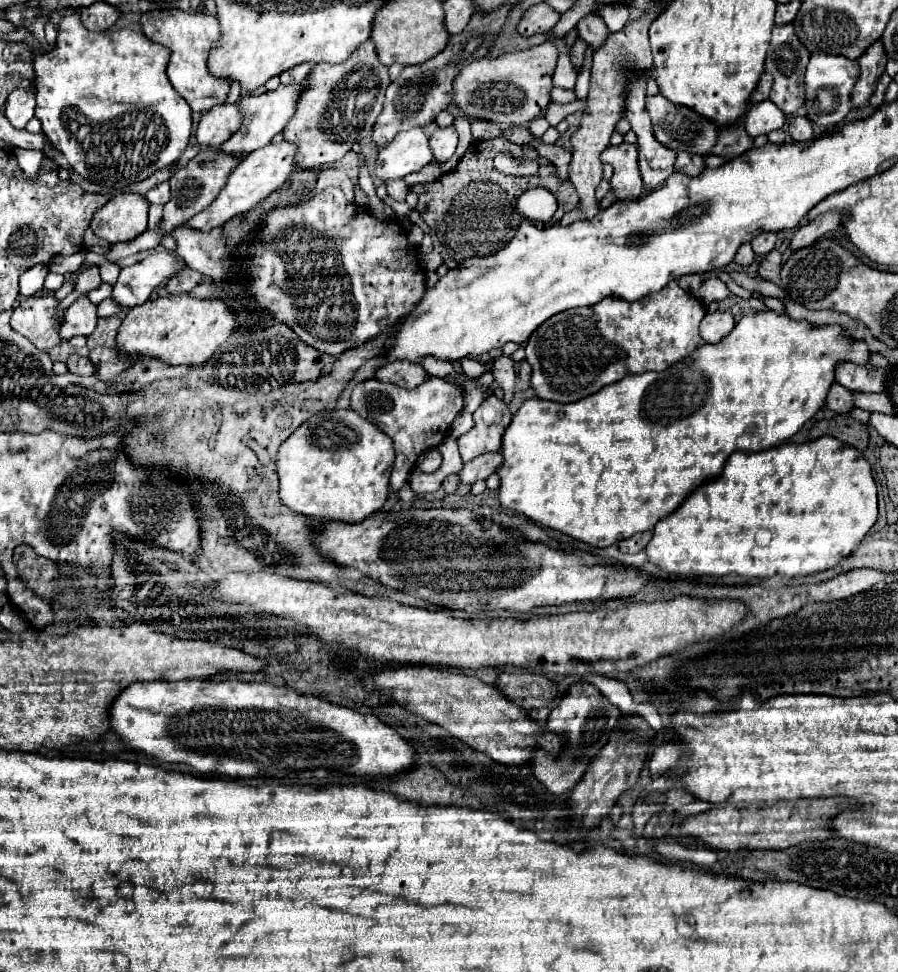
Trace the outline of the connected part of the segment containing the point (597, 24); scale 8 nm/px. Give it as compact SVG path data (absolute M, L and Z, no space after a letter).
M591 13L577 23L577 29L579 29L579 37L585 43L589 43L591 49L601 47L601 43L605 43L605 35L609 35L605 21L597 15L591 15Z

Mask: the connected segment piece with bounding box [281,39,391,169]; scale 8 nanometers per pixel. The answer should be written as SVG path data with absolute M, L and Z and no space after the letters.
M371 39L361 43L345 63L317 63L305 91L301 91L303 95L301 101L297 101L293 119L281 131L283 139L297 147L299 169L319 169L321 165L339 161L355 143L369 137L369 131L381 113L389 83L387 67L377 59Z

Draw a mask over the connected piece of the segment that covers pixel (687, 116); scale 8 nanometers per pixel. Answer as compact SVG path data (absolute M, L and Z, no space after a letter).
M655 95L655 97L647 97L645 99L645 109L649 111L651 117L651 127L653 127L653 135L657 137L657 141L673 151L691 151L691 153L699 153L699 155L707 155L711 151L711 147L717 141L717 127L707 121L705 117L697 115L693 109L683 107L683 105L675 105L669 99L665 99L663 95Z

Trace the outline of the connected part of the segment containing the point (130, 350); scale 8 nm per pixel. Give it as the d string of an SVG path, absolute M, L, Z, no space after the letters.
M189 293L155 297L127 313L117 335L117 349L123 355L159 357L171 365L201 365L227 341L237 325L233 307L221 299L199 299Z

